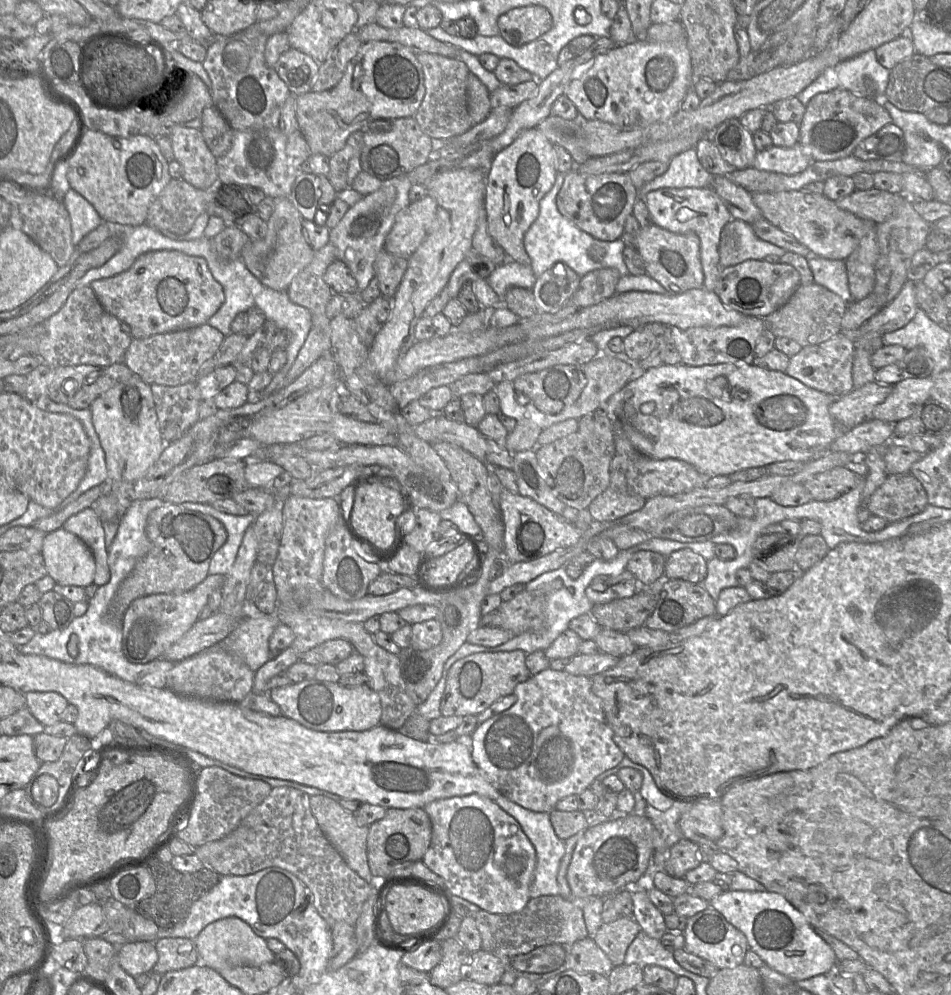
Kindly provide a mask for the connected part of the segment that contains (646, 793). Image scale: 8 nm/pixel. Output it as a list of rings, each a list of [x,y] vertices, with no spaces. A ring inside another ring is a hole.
[[[626,756],[617,766],[603,772],[596,779],[602,782],[606,777],[614,774],[616,775],[621,768],[625,767],[637,769],[642,773],[643,782],[638,792],[646,800],[648,805],[661,811],[666,811],[672,807],[675,807],[674,801],[663,794],[663,792],[658,788],[649,770],[647,770],[647,768],[645,768],[643,765],[632,762]]]

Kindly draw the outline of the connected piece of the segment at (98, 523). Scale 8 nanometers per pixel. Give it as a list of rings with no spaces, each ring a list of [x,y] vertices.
[[[92,506],[69,517],[62,528],[80,538],[91,550],[96,565],[93,584],[99,587],[108,583],[110,570],[105,531],[101,519]]]

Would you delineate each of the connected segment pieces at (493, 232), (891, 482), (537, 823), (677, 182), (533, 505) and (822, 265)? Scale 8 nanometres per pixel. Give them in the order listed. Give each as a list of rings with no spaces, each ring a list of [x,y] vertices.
[[[536,128],[527,129],[511,145],[494,156],[486,174],[484,212],[488,232],[504,250],[506,261],[531,265],[531,259],[523,244],[524,236],[538,217],[540,201],[553,187],[557,173],[554,145]]]
[[[888,474],[864,505],[873,515],[892,523],[923,511],[928,498],[921,482],[912,474]]]
[[[500,795],[493,801],[519,822],[523,832],[535,848],[537,860],[534,878],[530,885],[530,897],[559,895],[557,875],[561,860],[565,854],[565,843],[555,834],[550,821],[550,812],[535,812],[525,809],[517,803],[508,800],[503,795]]]
[[[695,148],[673,157],[667,171],[638,189],[639,199],[650,191],[661,188],[703,188],[711,187],[715,176],[700,163]]]
[[[506,489],[498,501],[503,534],[503,555],[511,562],[528,562],[546,556],[557,549],[573,546],[578,543],[582,532],[573,524],[556,515],[534,500]]]
[[[817,257],[807,261],[815,283],[834,292],[847,304],[854,302],[849,290],[844,260],[829,260]]]

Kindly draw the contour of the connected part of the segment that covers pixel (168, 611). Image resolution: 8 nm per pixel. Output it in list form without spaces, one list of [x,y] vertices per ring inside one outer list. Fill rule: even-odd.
[[[208,575],[193,589],[181,593],[152,594],[134,600],[122,615],[122,651],[134,664],[161,658],[197,621],[213,590],[222,588],[225,575]]]

